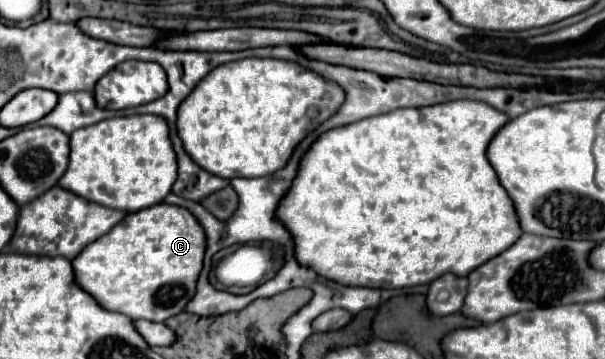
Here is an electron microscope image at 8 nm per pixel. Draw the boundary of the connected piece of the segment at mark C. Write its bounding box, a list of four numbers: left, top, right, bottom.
[72,204,206,322]

